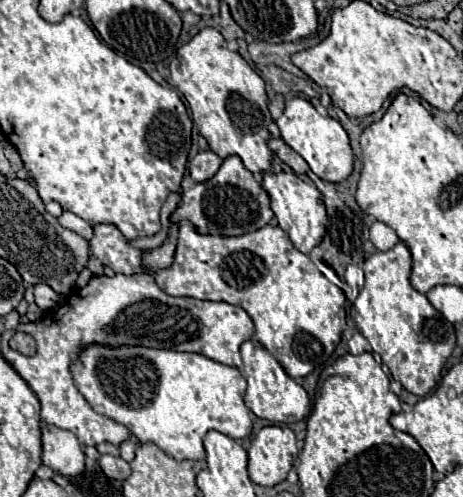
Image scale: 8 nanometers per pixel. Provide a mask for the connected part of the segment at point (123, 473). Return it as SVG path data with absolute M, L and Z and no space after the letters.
M110 454L100 456L100 468L112 480L126 480L130 476L130 464L120 456L110 456Z

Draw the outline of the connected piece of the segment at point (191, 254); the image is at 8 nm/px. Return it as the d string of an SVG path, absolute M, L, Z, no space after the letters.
M180 220L174 262L168 268L158 268L158 270L144 270L142 256L146 254L146 250L134 248L114 224L96 224L90 248L92 254L104 266L110 266L114 272L126 276L142 272L150 274L156 280L156 284L170 296L190 296L198 300L228 302L244 308L256 326L256 338L282 364L282 368L286 368L286 374L294 378L308 376L314 368L320 368L328 362L336 344L340 342L346 325L345 304L348 304L348 300L344 292L338 286L334 286L330 280L326 280L326 276L314 266L314 262L306 254L294 248L288 234L280 226L264 226L256 232L248 232L242 236L218 236L218 234L202 234L194 228L192 222Z

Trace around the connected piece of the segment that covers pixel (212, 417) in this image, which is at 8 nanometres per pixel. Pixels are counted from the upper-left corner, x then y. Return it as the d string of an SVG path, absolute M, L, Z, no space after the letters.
M88 344L70 364L70 374L74 386L96 412L124 424L138 442L152 442L174 460L204 460L202 438L208 430L218 430L234 440L252 432L250 410L242 400L244 376L238 368L224 366L204 354Z

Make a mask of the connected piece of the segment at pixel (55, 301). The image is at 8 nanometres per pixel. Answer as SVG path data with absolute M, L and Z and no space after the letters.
M48 284L34 286L34 298L36 298L36 306L42 312L52 312L60 306L60 296Z

